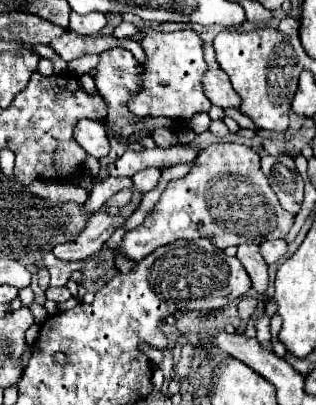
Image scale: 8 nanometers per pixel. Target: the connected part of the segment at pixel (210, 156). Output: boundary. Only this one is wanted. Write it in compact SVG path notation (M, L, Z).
M211 144L199 152L195 166L185 178L171 180L161 200L149 212L145 222L125 232L117 254L141 262L151 250L171 244L179 238L211 238L225 250L239 244L261 244L263 240L285 238L293 224L293 214L283 210L259 166L259 156L241 144Z

